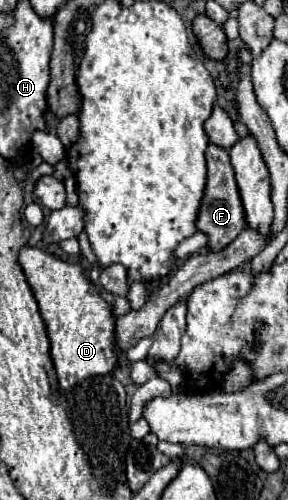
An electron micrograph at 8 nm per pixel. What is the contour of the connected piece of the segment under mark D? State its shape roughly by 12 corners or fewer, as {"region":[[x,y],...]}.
{"region":[[31,246],[59,392],[117,364],[115,318],[83,268]]}

